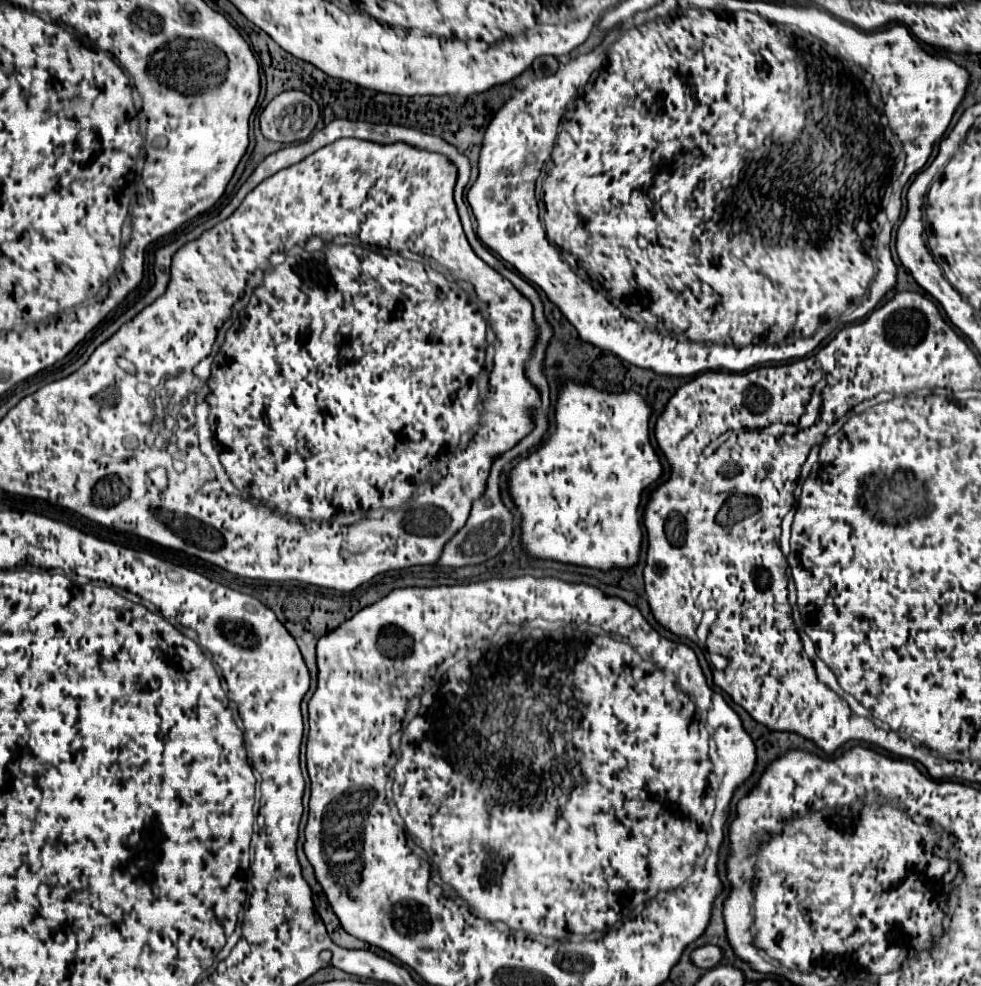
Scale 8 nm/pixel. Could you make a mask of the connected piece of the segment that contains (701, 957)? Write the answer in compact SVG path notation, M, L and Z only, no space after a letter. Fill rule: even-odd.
M703 945L703 947L697 947L693 953L691 953L691 961L695 967L701 967L701 969L713 969L719 961L721 961L721 949L715 947L715 945Z

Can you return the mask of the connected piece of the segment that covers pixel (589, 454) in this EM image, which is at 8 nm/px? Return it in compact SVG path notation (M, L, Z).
M561 381L555 405L555 433L519 461L507 479L509 495L521 513L521 549L529 557L599 571L625 571L639 563L641 493L663 475L659 455L649 441L649 417L649 403L639 393L601 393L591 385Z

